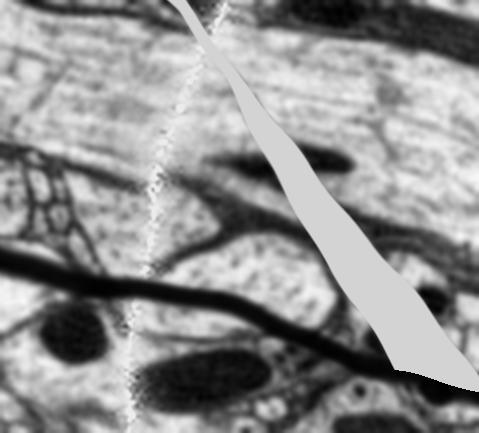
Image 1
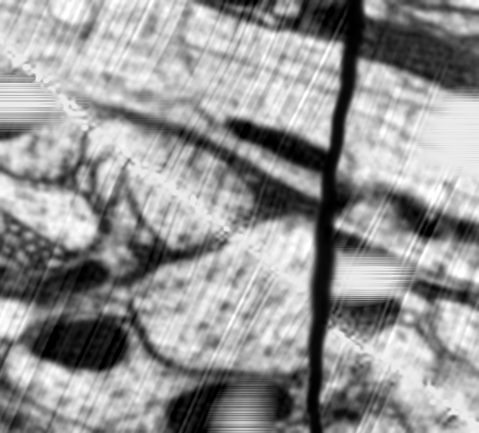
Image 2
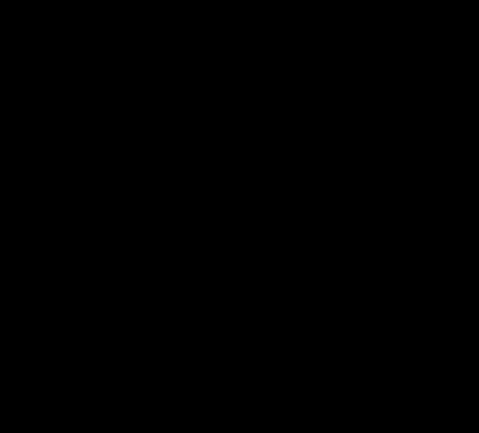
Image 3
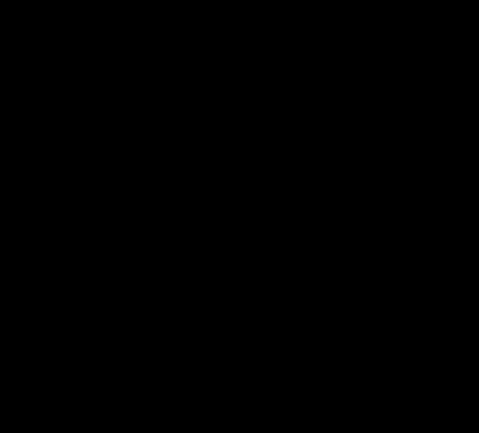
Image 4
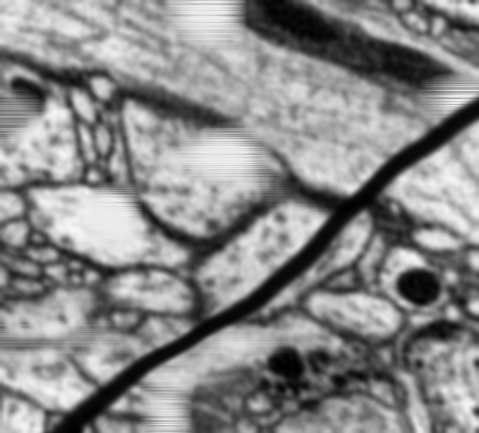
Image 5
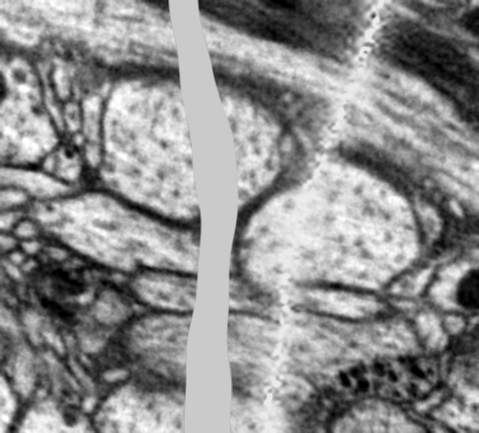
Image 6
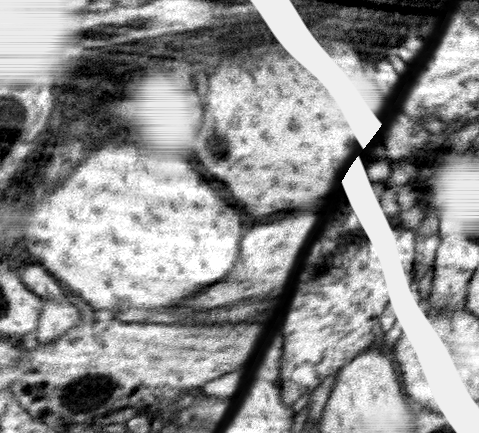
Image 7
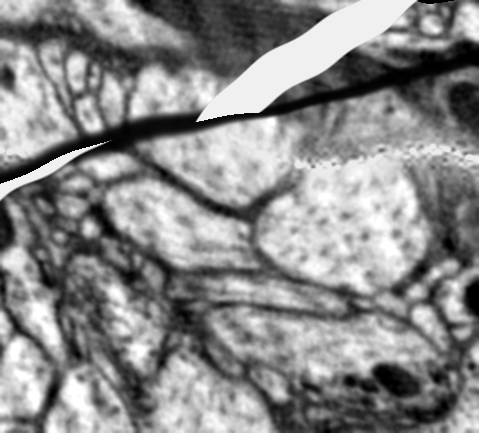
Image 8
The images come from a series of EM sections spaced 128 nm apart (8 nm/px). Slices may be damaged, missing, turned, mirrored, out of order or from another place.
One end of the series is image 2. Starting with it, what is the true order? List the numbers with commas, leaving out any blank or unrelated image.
2, 1, 5, 6, 8, 7

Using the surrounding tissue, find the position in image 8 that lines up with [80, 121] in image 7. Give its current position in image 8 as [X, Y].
[393, 108]

